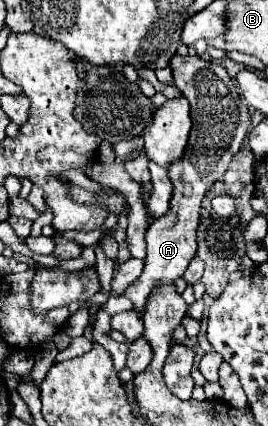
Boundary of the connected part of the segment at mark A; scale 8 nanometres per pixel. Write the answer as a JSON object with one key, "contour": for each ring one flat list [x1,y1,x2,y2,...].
{"contour":[[174,55,172,57,174,85,190,101,192,107,192,133,188,147,180,163,174,163,168,173,174,185,174,195,170,201,170,211,164,217,158,217,150,223,146,231,146,265,142,275,122,293,134,303,138,315,144,313,144,307,160,283,174,283,180,279,196,255,196,227,200,215,200,203,210,189,210,185,226,171,230,159,238,153,248,127,250,113,242,103,240,93,226,73,226,69,214,61,200,59,198,55]]}

